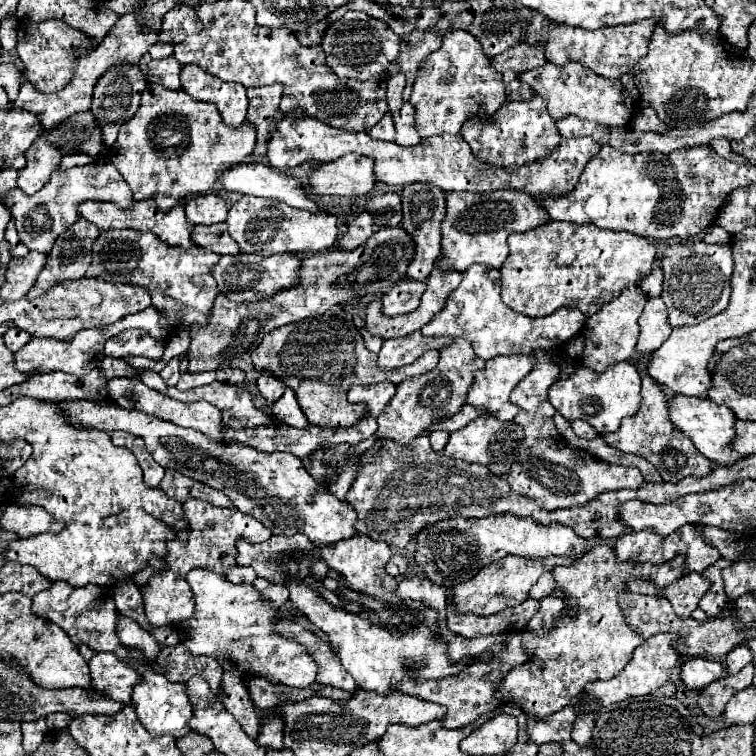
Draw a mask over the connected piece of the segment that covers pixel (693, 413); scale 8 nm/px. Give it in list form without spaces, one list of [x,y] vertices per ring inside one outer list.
[[[676,395],[674,399],[670,399],[670,421],[674,423],[674,427],[678,427],[682,433],[686,433],[694,447],[710,461],[714,461],[716,465],[732,465],[742,461],[742,455],[738,451],[734,451],[732,441],[734,441],[734,423],[736,423],[736,415],[724,407],[724,405],[716,405],[710,399],[698,399],[698,397],[686,397],[686,395]]]

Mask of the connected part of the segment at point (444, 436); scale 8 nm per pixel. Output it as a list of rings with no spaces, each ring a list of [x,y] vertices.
[[[434,431],[434,433],[430,433],[432,449],[434,449],[434,451],[442,451],[444,445],[448,443],[448,437],[450,437],[450,433],[446,433],[446,431]]]

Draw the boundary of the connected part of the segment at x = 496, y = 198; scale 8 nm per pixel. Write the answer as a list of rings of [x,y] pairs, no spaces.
[[[492,191],[492,193],[448,193],[446,217],[442,221],[442,269],[466,271],[474,263],[500,269],[508,257],[508,235],[514,231],[530,231],[546,223],[546,211],[524,191]]]

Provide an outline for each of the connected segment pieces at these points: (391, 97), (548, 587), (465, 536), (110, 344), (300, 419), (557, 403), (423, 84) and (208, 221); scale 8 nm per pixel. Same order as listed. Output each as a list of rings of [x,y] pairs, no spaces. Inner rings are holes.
[[[394,73],[386,79],[386,101],[392,113],[398,113],[402,107],[402,89],[404,89],[406,77],[402,73]]]
[[[544,573],[538,579],[538,583],[530,589],[530,597],[534,597],[534,599],[542,599],[546,595],[554,595],[554,577],[552,577],[552,573]]]
[[[492,515],[484,519],[464,519],[464,517],[452,517],[446,521],[438,521],[434,525],[426,525],[418,533],[418,545],[416,545],[416,563],[424,569],[428,579],[436,585],[442,585],[446,589],[454,589],[458,583],[464,583],[472,579],[472,575],[478,573],[480,567],[498,561],[506,555],[522,555],[530,559],[544,559],[552,555],[566,555],[566,557],[580,557],[586,551],[586,541],[578,537],[570,527],[564,527],[560,523],[552,525],[538,525],[530,517],[516,517],[516,515]]]
[[[128,329],[108,339],[104,353],[110,357],[122,357],[122,359],[142,355],[142,357],[158,361],[164,353],[164,345],[142,329]]]
[[[286,387],[282,399],[278,399],[274,405],[272,405],[272,415],[282,421],[282,423],[288,423],[292,427],[304,427],[308,421],[306,417],[302,415],[302,409],[298,407],[296,403],[296,395],[290,387]]]
[[[616,363],[608,367],[604,373],[588,371],[586,367],[578,367],[566,381],[556,381],[548,391],[550,403],[556,407],[556,411],[566,417],[568,421],[582,419],[590,423],[600,435],[614,433],[622,419],[628,415],[634,415],[640,407],[642,395],[640,395],[640,373],[632,363]]]
[[[454,29],[442,37],[442,47],[422,61],[412,87],[410,103],[416,109],[416,131],[422,139],[444,133],[460,133],[464,121],[478,113],[478,105],[484,105],[488,115],[494,115],[506,101],[502,75],[492,67],[490,57],[482,51],[482,45],[474,35]]]
[[[206,193],[206,195],[198,195],[194,199],[190,199],[184,207],[186,211],[186,219],[192,225],[204,223],[204,225],[212,225],[212,223],[220,223],[226,219],[228,213],[228,205],[222,197],[214,195],[214,193]]]

